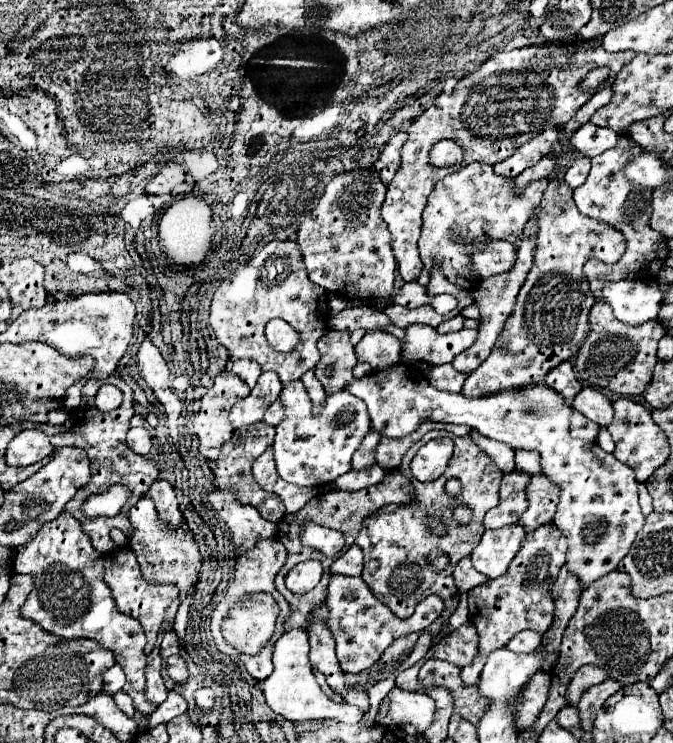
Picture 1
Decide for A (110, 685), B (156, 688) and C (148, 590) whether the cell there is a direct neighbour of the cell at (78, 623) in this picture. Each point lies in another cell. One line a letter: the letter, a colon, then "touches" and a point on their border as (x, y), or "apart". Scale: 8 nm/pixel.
A: touches (124, 673)
B: touches (145, 684)
C: touches (121, 611)

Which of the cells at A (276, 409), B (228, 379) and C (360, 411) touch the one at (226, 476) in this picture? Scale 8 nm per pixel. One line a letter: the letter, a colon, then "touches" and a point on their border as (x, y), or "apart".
A: touches (268, 424)
B: touches (223, 444)
C: touches (274, 436)

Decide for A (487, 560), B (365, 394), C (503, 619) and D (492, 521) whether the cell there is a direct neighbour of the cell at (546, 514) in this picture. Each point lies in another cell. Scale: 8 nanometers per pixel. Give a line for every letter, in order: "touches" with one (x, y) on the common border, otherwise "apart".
A: touches (522, 527)
B: touches (555, 512)
C: touches (539, 526)
D: touches (526, 499)

